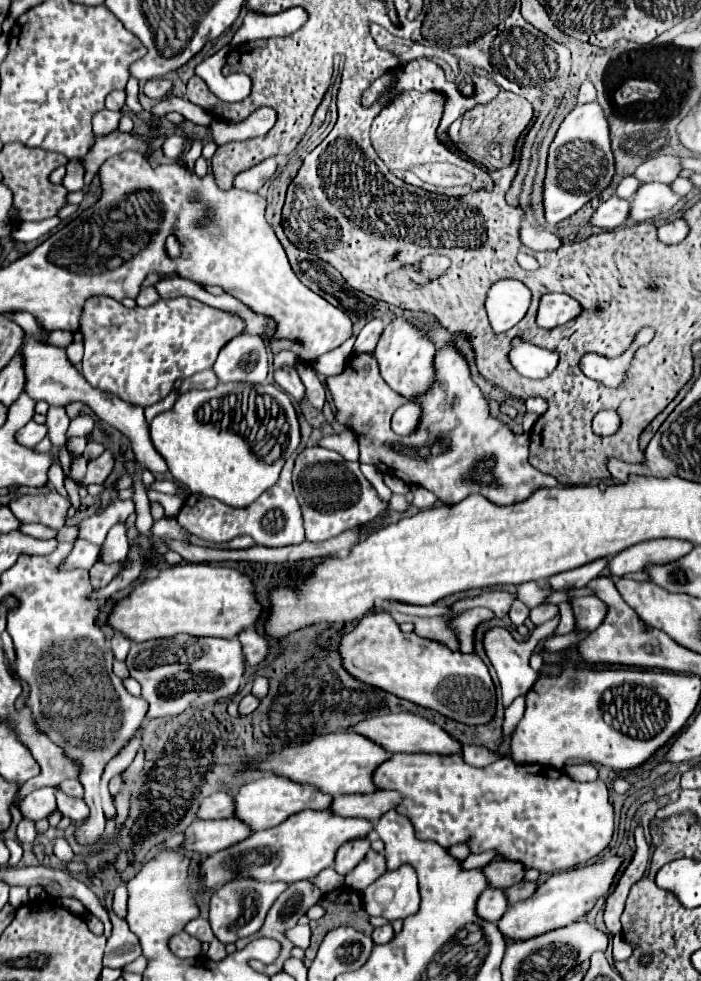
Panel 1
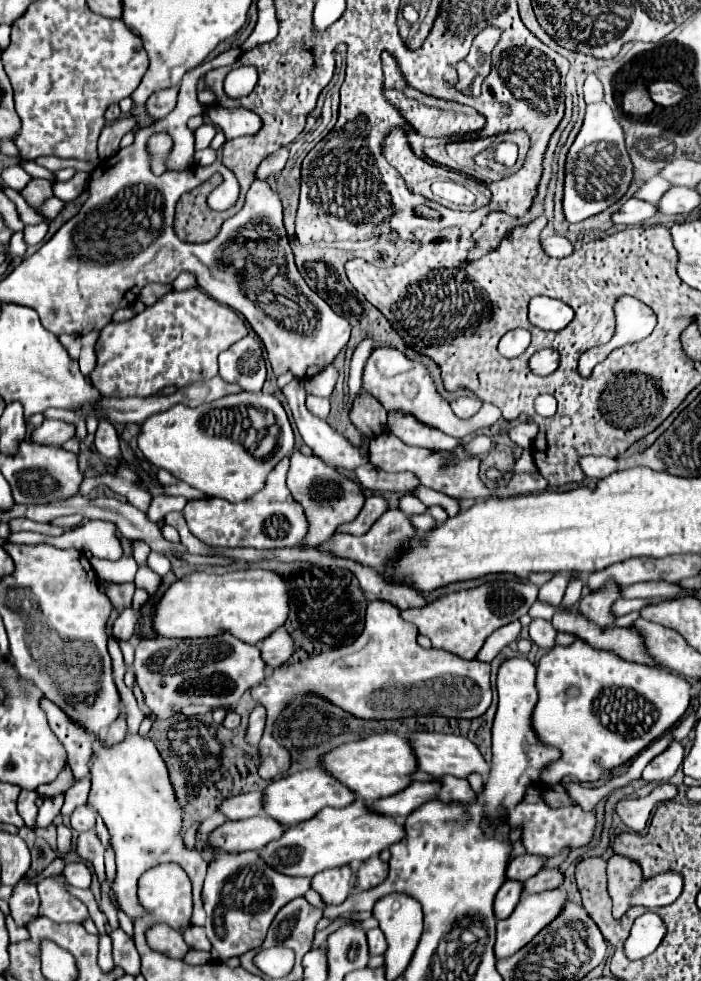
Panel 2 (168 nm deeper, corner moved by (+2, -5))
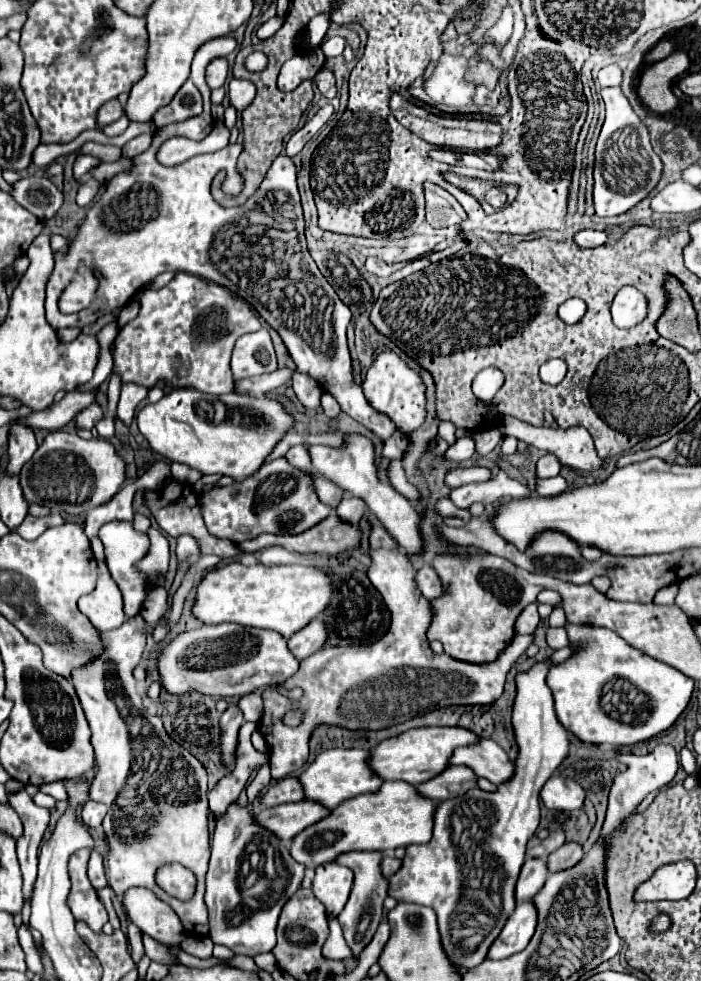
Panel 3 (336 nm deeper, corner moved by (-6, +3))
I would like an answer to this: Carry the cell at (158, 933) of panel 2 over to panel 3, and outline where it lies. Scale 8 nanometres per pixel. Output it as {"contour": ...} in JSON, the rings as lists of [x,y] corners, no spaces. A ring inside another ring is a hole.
{"contour":[[[130,889],[122,899],[122,905],[140,931],[148,933],[158,943],[180,945],[186,939],[186,931],[182,929],[178,915],[164,901],[158,901],[158,897],[148,889]]]}

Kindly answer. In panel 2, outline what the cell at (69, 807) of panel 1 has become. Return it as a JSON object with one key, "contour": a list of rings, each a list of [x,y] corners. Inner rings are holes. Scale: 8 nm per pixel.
{"contour":[[[82,805],[82,807],[76,807],[72,817],[70,817],[70,823],[72,823],[72,829],[78,831],[78,833],[84,833],[84,831],[90,831],[94,829],[96,825],[96,811]]]}

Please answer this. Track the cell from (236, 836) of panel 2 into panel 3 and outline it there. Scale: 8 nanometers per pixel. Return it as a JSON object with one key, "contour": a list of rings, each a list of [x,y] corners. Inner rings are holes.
{"contour":[[[298,801],[298,803],[286,803],[286,805],[262,809],[254,813],[254,821],[260,827],[270,829],[278,839],[290,841],[302,829],[326,817],[326,813],[330,811],[326,811],[322,805],[314,801]]]}

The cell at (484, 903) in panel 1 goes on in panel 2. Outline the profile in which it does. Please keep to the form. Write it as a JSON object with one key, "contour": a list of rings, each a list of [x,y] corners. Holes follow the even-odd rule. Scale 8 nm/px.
{"contour":[[[506,879],[506,883],[500,887],[500,891],[496,895],[496,901],[494,901],[494,913],[496,913],[496,917],[498,919],[510,917],[510,913],[518,905],[522,893],[524,893],[524,889],[522,889],[520,881]]]}

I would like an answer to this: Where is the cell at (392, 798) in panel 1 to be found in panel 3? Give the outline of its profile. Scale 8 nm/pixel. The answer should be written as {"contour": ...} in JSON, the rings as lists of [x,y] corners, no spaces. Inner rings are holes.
{"contour":[[[446,767],[438,777],[418,785],[418,793],[432,801],[444,801],[450,797],[458,797],[468,789],[476,787],[476,775],[468,767]]]}

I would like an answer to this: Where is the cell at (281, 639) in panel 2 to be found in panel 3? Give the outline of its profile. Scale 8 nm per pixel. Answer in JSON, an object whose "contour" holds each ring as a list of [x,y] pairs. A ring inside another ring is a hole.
{"contour":[[[312,619],[306,627],[296,631],[288,639],[288,649],[296,659],[302,659],[308,657],[310,653],[316,653],[324,645],[326,637],[328,637],[326,625],[320,619]]]}

